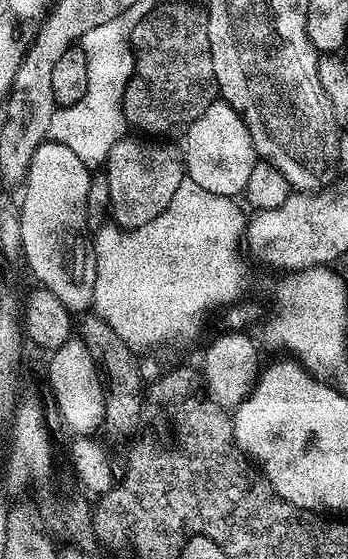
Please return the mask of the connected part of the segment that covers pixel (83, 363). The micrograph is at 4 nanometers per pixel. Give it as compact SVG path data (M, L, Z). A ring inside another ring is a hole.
M72 336L59 350L49 355L50 363L46 366L46 376L58 404L62 422L74 436L94 436L98 429L103 429L106 417L106 394L104 378L100 373L99 359L88 352L81 337Z

